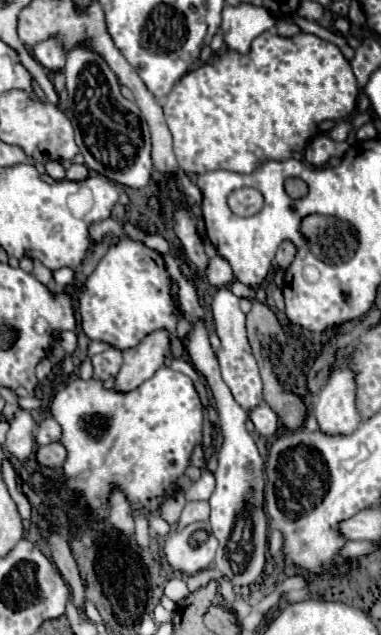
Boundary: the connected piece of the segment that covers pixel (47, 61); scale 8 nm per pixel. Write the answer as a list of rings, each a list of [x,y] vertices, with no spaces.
[[[51,36],[39,44],[35,44],[31,48],[31,54],[33,58],[47,70],[53,70],[53,68],[63,68],[65,66],[65,48],[61,46],[59,38]]]

